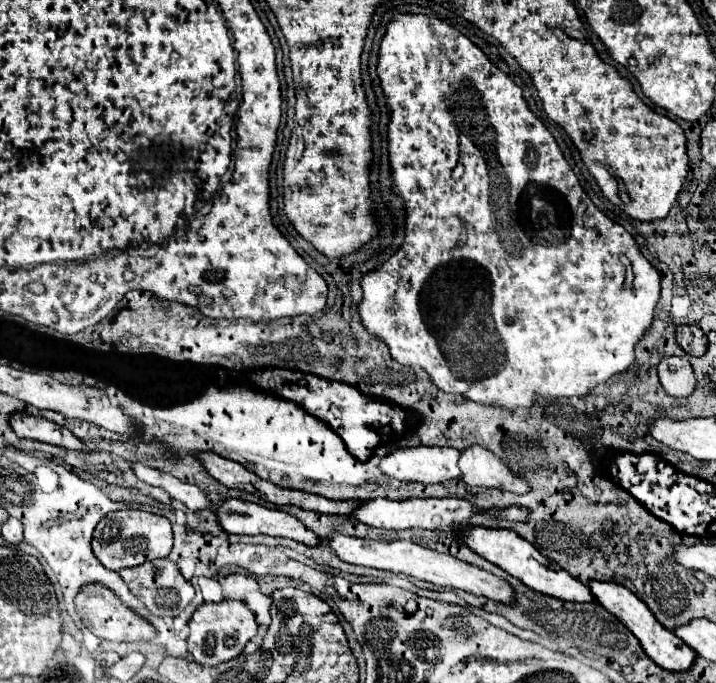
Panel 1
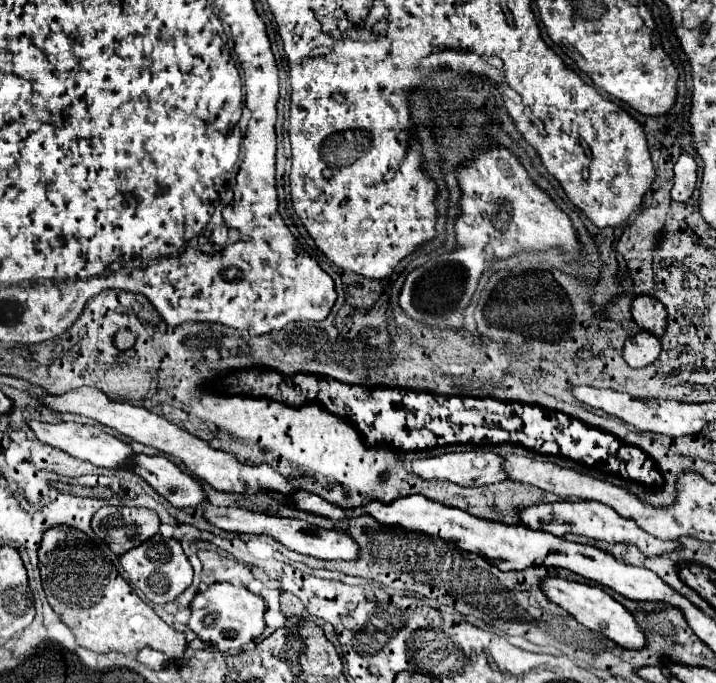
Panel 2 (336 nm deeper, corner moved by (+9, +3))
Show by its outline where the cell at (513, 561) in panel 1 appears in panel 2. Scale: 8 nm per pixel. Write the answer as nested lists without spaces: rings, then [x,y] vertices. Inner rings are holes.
[[[548,577],[542,579],[542,591],[562,609],[566,609],[578,623],[582,623],[584,627],[602,633],[606,639],[614,641],[616,645],[630,649],[630,651],[640,651],[646,647],[646,635],[640,629],[640,625],[636,623],[636,619],[632,617],[632,613],[620,605],[618,601],[614,601],[604,589],[596,587],[596,585],[586,585],[586,583],[574,583],[574,581],[566,581],[566,579],[556,579],[556,577]]]

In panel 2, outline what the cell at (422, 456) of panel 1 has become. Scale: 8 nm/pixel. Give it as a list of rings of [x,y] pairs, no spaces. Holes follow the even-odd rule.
[[[464,451],[464,453],[446,453],[438,457],[428,457],[428,459],[414,459],[412,461],[412,473],[424,477],[424,479],[446,479],[462,487],[480,487],[480,485],[490,485],[490,483],[500,483],[508,479],[504,467],[502,455],[488,453],[488,451]]]

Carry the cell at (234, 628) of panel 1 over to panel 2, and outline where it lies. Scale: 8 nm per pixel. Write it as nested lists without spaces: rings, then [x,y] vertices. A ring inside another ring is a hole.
[[[214,583],[206,591],[198,593],[190,603],[192,615],[188,627],[204,641],[214,645],[218,651],[240,649],[242,645],[254,641],[264,631],[266,603],[260,595],[250,593],[246,587],[236,587],[232,583]]]

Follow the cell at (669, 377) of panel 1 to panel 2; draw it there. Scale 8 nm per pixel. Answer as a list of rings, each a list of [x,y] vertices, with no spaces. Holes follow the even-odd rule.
[[[640,331],[624,343],[622,351],[624,351],[624,361],[630,367],[648,367],[658,359],[660,349],[662,347],[660,347],[658,337],[654,337],[652,333]]]

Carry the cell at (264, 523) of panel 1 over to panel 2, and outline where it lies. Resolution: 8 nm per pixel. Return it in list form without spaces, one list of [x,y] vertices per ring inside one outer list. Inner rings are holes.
[[[134,453],[134,473],[148,481],[174,507],[198,507],[206,499],[200,483],[166,457]]]

